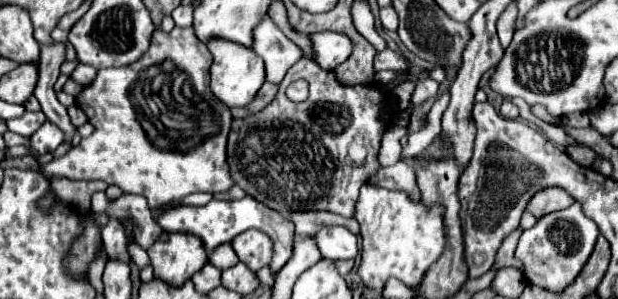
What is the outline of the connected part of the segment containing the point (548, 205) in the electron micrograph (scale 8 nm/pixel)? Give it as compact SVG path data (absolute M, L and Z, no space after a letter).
M545 187L533 195L533 199L527 203L527 211L533 213L535 217L543 217L547 213L569 207L571 203L573 199L561 187Z

